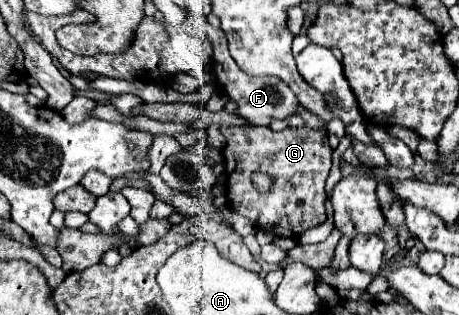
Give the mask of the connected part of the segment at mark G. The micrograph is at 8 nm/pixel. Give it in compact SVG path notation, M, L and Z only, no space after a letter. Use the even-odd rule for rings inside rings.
M221 126L221 132L227 140L223 150L227 170L225 188L233 210L253 220L259 228L289 238L299 238L305 230L327 220L325 180L331 170L333 149L326 130L287 127L273 131L265 126ZM257 170L273 178L273 186L267 194L257 192L253 186L253 172Z

